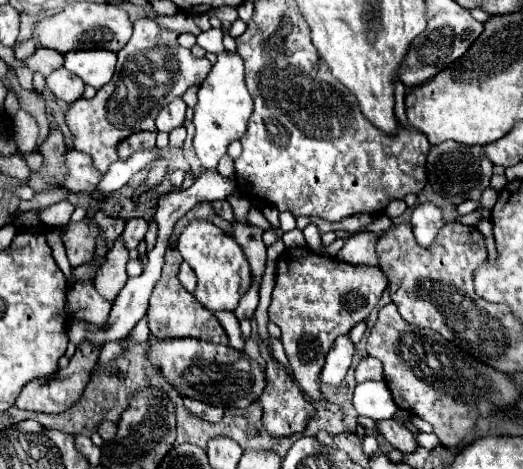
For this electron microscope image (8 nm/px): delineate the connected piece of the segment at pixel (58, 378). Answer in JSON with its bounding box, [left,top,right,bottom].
[16,342,100,414]

